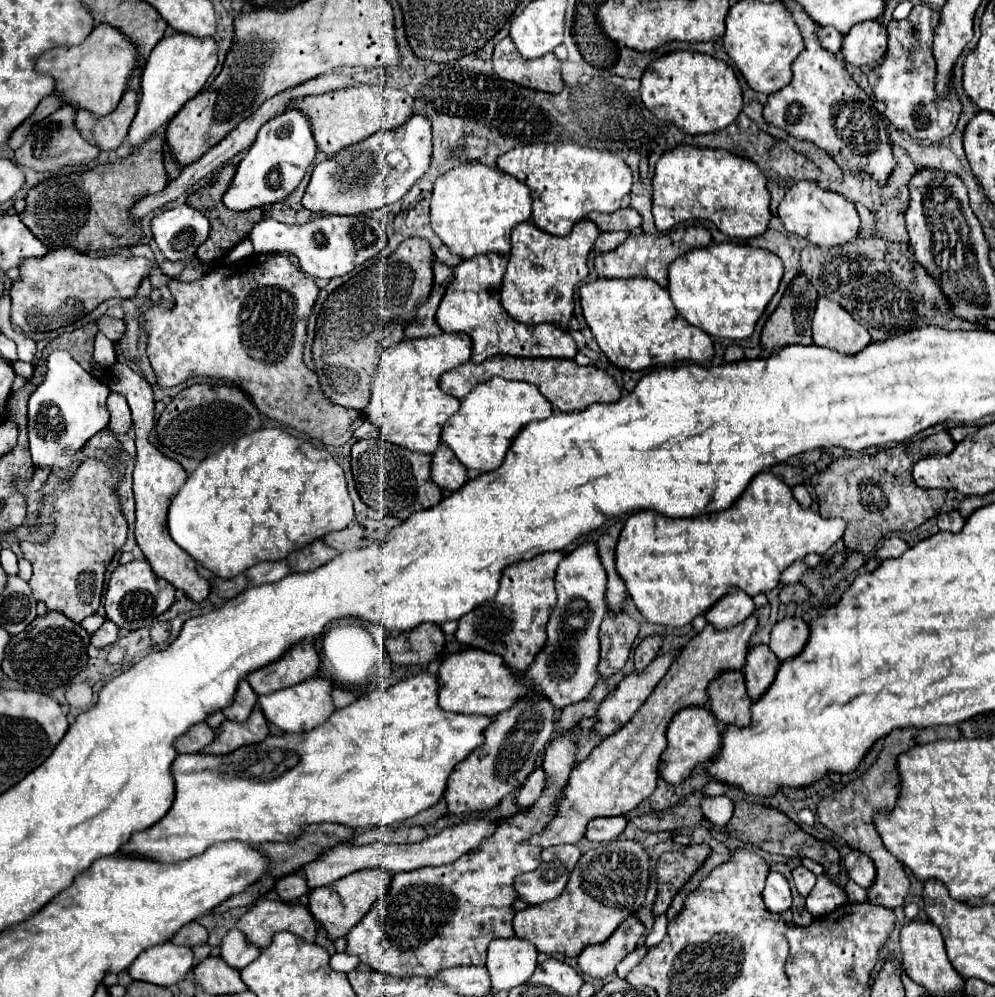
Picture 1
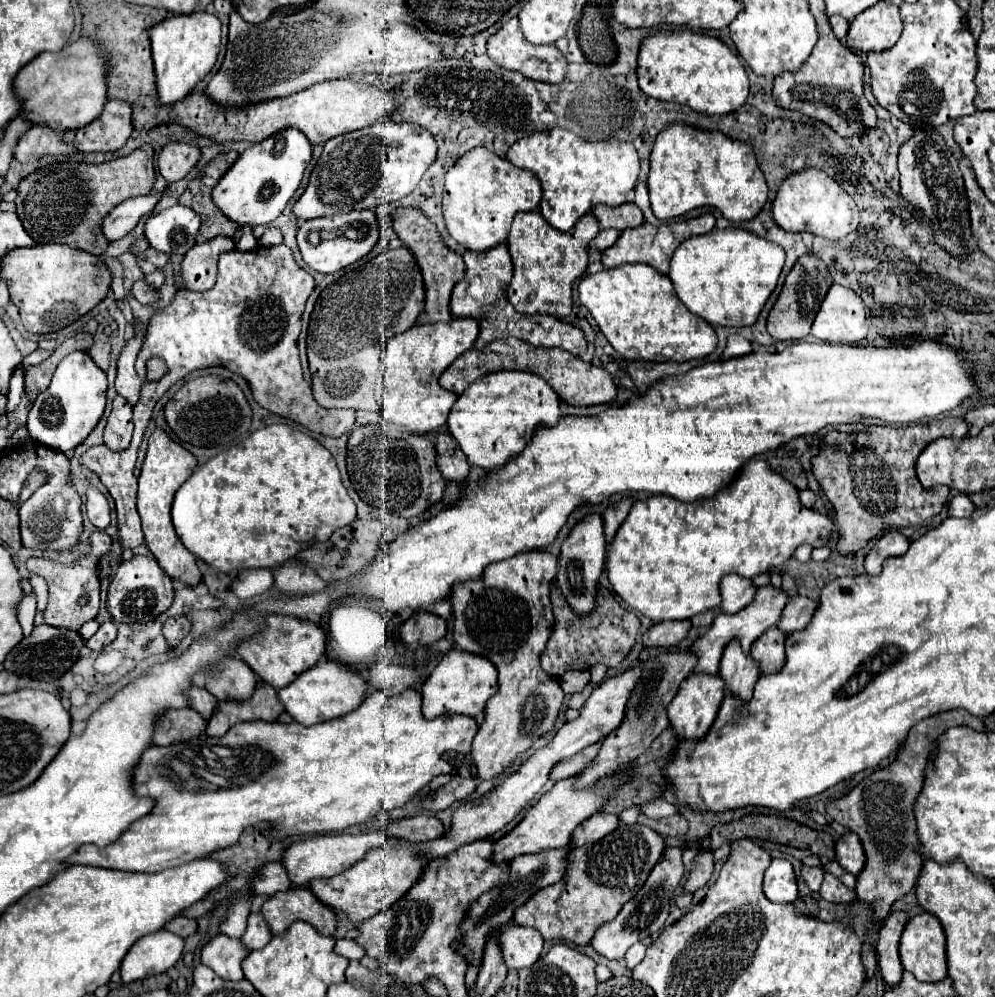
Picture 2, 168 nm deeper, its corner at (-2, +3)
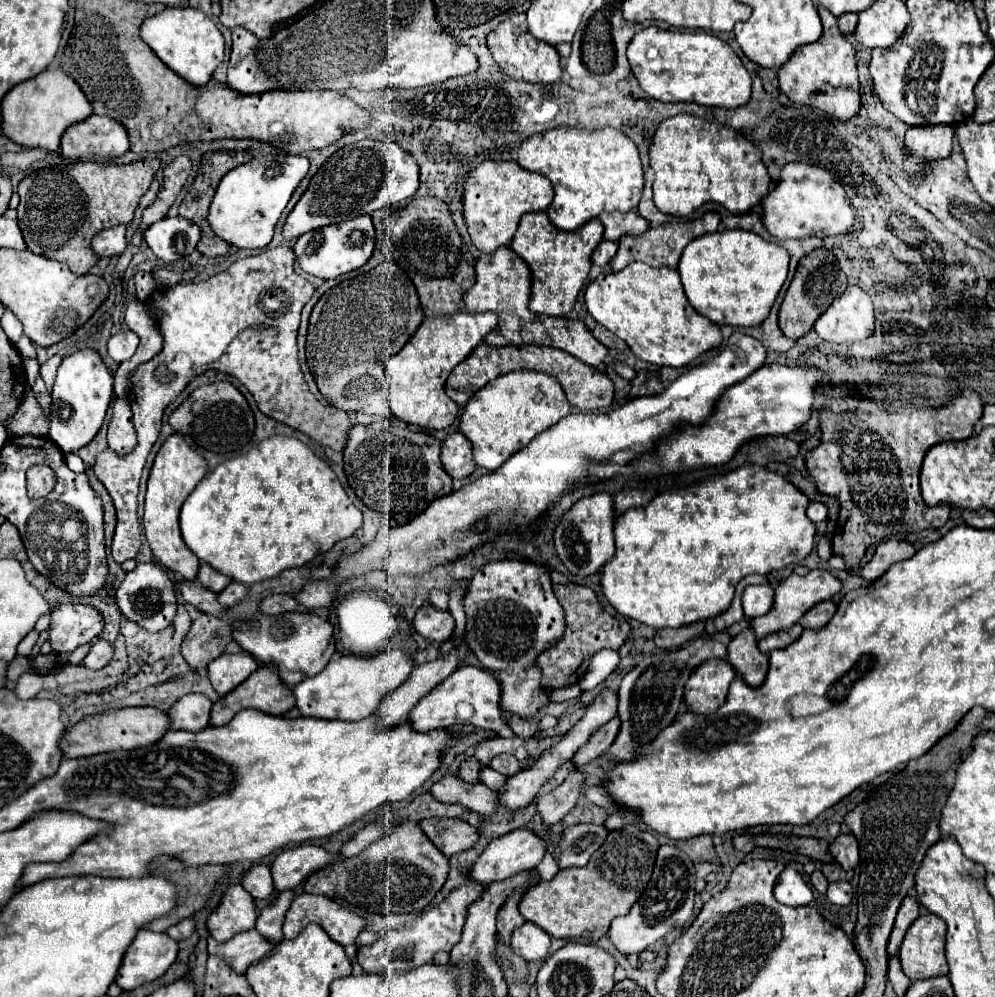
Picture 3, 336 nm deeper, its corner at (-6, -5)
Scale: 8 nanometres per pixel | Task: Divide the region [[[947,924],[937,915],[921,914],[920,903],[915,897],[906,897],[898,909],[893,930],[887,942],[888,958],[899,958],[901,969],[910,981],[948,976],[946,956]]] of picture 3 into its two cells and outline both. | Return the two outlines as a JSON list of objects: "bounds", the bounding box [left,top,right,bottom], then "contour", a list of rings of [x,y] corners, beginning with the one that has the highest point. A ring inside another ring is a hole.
[{"bounds":[886,896,921,958],"contour":[[[908,896],[902,901],[886,946],[888,958],[898,958],[905,933],[921,915],[920,903],[915,897]]]},{"bounds":[898,914,948,981],"contour":[[[924,914],[913,921],[905,933],[898,958],[901,969],[910,981],[948,976],[948,961],[946,956],[947,924],[937,915]]]}]

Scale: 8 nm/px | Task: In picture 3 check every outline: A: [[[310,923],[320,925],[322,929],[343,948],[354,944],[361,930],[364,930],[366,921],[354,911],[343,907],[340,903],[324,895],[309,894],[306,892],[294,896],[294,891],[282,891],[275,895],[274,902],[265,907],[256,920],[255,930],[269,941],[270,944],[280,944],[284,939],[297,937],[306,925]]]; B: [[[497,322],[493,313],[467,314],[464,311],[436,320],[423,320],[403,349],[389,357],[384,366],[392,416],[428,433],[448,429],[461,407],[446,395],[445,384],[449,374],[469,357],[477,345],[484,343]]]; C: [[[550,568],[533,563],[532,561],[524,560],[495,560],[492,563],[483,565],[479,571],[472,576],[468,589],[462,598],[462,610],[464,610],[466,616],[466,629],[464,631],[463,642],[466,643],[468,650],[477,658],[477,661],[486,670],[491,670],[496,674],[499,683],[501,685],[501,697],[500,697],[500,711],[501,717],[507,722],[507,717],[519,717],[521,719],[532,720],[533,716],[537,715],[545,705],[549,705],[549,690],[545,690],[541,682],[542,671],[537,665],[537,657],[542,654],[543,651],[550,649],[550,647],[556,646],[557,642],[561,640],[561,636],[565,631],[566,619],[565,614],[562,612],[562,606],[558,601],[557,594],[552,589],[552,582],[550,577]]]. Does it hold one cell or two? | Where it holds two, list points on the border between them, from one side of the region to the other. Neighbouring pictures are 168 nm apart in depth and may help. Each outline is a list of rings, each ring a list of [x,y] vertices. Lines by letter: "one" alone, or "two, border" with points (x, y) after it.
A: two, border (294, 896), (290, 900), (282, 920), (281, 931), (284, 938)
B: one
C: one

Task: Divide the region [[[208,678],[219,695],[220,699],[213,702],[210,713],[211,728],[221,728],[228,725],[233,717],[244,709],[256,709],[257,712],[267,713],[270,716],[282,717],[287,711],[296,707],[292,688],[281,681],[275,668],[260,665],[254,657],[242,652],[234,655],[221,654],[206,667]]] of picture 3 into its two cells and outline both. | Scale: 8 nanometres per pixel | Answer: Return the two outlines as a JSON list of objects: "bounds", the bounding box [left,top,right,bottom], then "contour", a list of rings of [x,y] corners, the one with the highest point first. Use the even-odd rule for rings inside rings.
[{"bounds":[206,653,260,697],"contour":[[[248,653],[221,654],[206,667],[208,678],[219,697],[225,697],[257,671],[260,664]]]},{"bounds":[210,665,296,728],"contour":[[[260,665],[248,679],[245,679],[239,687],[233,689],[231,693],[213,702],[210,713],[211,728],[221,728],[228,725],[233,717],[237,716],[244,709],[256,709],[257,712],[267,713],[270,716],[282,717],[287,711],[296,707],[296,701],[292,694],[292,688],[287,687],[281,681],[279,673],[275,668],[268,665]]]}]

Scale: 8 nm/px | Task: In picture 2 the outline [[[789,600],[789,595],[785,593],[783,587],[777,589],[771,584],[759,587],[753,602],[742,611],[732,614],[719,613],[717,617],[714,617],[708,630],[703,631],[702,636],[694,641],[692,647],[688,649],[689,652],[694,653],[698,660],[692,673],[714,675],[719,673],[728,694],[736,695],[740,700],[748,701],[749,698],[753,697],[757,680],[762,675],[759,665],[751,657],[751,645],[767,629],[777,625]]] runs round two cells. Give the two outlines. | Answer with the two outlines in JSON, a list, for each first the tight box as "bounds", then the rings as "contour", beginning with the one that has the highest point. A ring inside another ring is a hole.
[{"bounds":[689,585,790,675],"contour":[[[767,585],[759,587],[757,593],[750,605],[747,605],[745,609],[737,613],[728,614],[721,612],[714,617],[712,625],[708,630],[703,631],[702,636],[694,641],[689,652],[694,653],[697,657],[697,666],[694,666],[692,673],[708,673],[716,675],[719,671],[721,657],[729,641],[734,639],[740,640],[741,648],[745,654],[750,654],[750,648],[754,641],[761,637],[762,633],[765,633],[767,629],[776,626],[779,622],[783,609],[787,606],[790,598],[785,593],[784,588],[777,589],[773,585]]]},{"bounds":[718,639,762,701],"contour":[[[738,639],[726,645],[718,673],[725,683],[726,692],[744,701],[753,697],[757,680],[762,675],[759,665],[751,654],[743,652]]]}]

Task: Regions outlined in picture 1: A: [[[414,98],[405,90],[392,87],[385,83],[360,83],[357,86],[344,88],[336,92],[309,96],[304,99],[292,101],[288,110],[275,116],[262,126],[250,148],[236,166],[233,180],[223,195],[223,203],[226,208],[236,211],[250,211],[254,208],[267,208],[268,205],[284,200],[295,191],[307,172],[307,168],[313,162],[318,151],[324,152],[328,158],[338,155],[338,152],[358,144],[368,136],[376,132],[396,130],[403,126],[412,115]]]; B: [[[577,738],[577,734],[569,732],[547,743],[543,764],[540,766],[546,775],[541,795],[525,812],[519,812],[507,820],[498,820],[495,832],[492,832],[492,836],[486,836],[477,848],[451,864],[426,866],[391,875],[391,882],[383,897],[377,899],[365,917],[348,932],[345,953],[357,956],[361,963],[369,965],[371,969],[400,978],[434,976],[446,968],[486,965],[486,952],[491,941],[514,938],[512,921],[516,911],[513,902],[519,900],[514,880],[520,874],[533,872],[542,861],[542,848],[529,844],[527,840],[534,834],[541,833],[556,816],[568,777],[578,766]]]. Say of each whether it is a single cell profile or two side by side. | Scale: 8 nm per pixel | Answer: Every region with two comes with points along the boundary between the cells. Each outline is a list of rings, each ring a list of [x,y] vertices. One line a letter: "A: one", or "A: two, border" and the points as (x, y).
A: two, border (288, 108), (298, 107), (309, 118), (318, 150)
B: one

